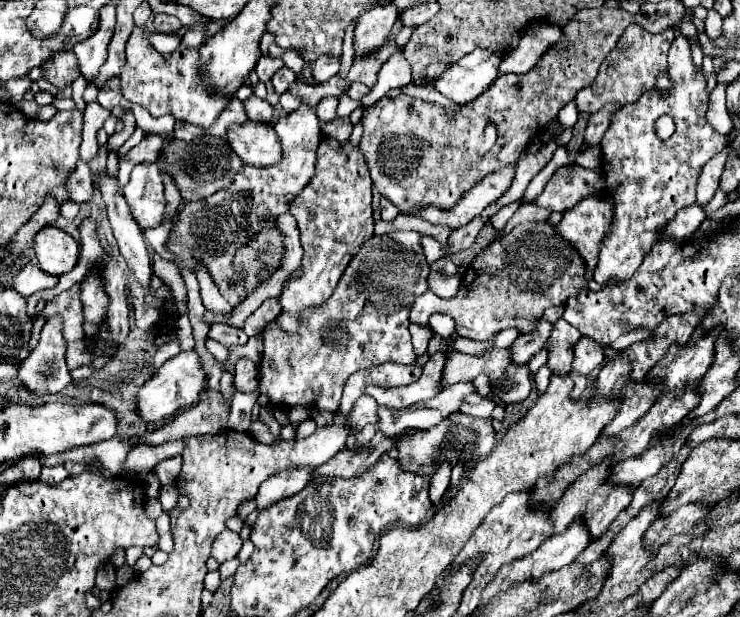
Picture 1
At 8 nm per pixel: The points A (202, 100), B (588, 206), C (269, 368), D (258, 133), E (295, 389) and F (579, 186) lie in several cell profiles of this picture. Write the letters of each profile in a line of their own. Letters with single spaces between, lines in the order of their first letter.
A
B
C E
D
F

